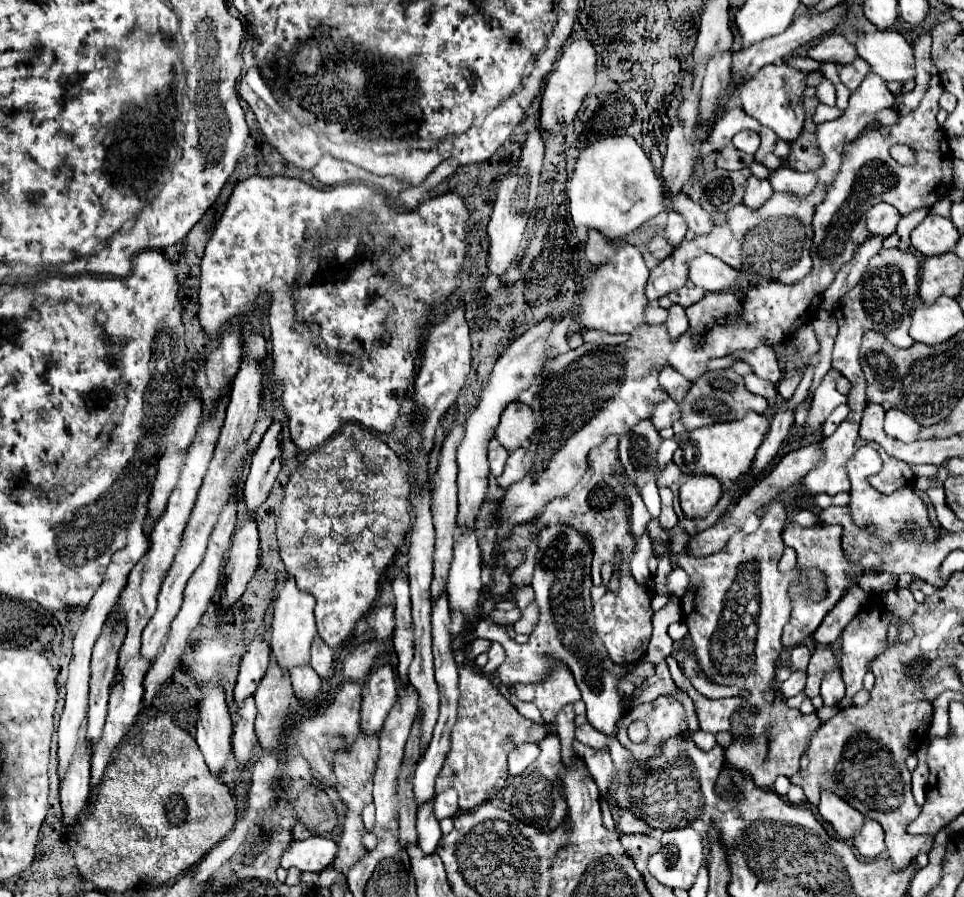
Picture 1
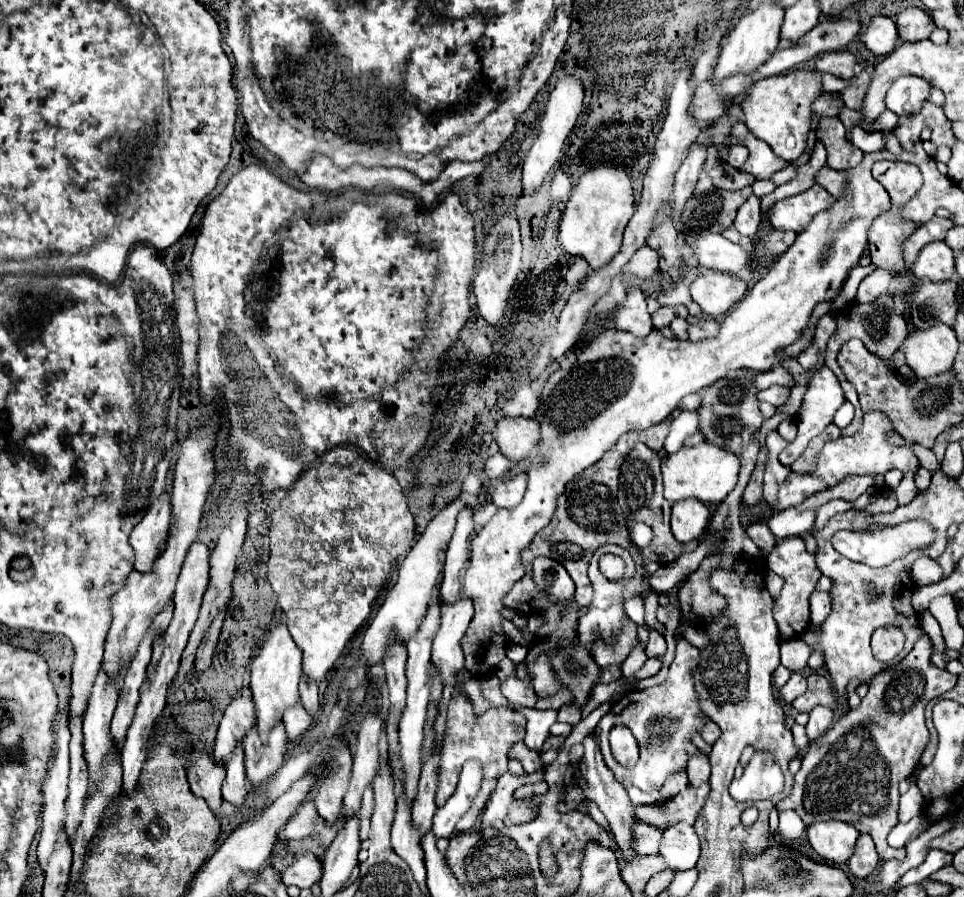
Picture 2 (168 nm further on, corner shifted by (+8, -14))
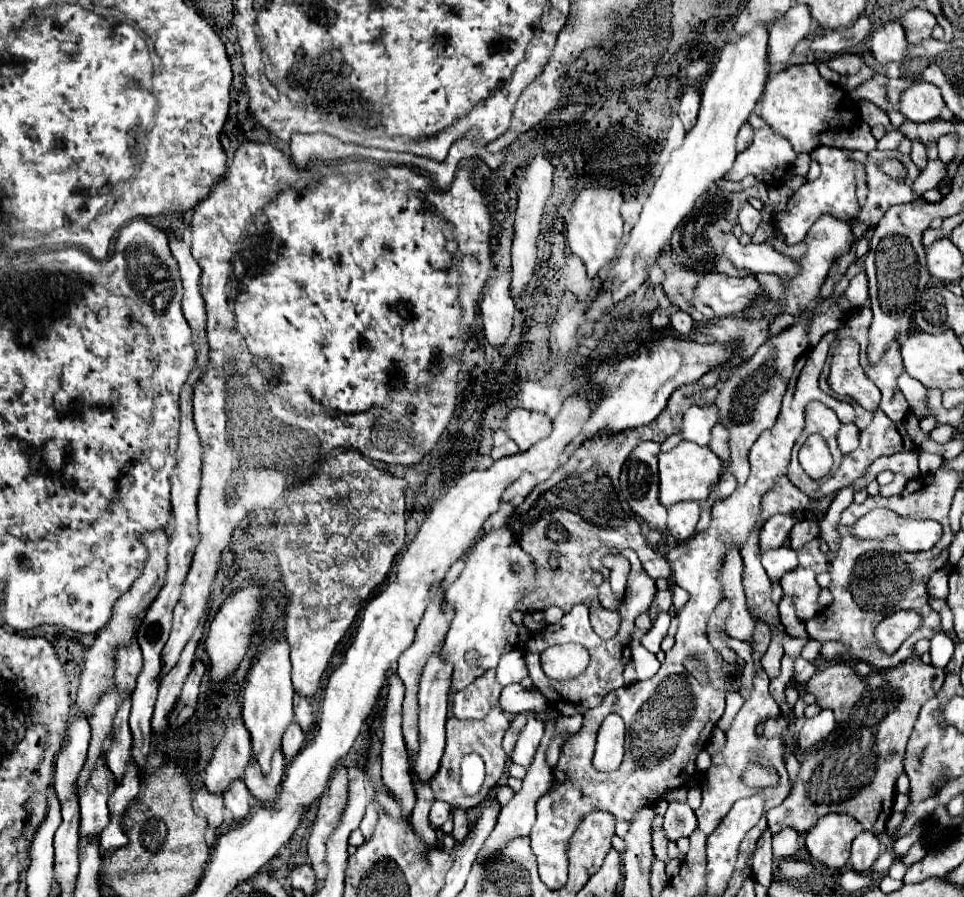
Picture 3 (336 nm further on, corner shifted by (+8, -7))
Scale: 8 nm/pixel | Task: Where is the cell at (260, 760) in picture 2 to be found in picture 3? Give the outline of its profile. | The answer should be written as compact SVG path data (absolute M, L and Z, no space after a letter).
M282 751L274 753L272 759L272 771L268 775L262 775L262 771L258 769L258 765L248 765L246 769L246 787L248 791L260 801L260 803L272 803L276 799L276 791L282 783L286 771L286 759L282 757Z

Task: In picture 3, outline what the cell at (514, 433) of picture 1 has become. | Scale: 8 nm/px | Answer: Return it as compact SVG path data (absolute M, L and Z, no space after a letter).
M514 409L506 417L506 431L516 441L520 451L526 451L534 443L538 443L550 435L552 419L548 415L542 415L536 411Z

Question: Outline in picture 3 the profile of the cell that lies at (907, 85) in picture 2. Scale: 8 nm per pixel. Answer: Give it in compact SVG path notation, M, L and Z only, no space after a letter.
M930 83L912 85L902 93L900 99L900 113L914 123L938 119L942 107L944 99L940 95L940 89Z

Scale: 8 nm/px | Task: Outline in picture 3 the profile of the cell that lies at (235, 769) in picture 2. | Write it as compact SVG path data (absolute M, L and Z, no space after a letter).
M234 781L230 789L224 793L224 807L230 811L234 821L242 821L250 815L254 801L250 797L250 791L246 789L244 781Z

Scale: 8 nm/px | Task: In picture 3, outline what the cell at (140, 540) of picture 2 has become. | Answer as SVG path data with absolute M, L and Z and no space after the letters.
M152 531L152 533L144 533L142 541L146 543L150 557L146 561L144 573L134 581L134 585L130 587L130 591L126 591L126 595L122 595L112 611L112 617L108 621L108 625L104 627L104 631L100 631L96 635L94 645L86 651L86 665L80 677L80 687L78 687L78 695L76 695L76 707L78 713L86 719L92 717L92 709L94 703L98 703L98 699L114 685L114 651L118 651L122 645L130 645L132 635L134 635L134 627L136 627L136 619L144 613L144 609L150 609L150 605L154 603L154 597L160 593L162 585L166 585L166 547L168 547L168 537L164 531Z

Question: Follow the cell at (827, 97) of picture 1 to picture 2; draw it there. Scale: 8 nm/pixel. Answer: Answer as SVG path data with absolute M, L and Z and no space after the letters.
M836 116L822 118L816 134L818 134L818 140L822 140L828 150L828 164L832 168L848 170L848 168L860 164L864 152L856 150L856 146L852 146L846 140L846 128L840 122L840 118L836 118Z

